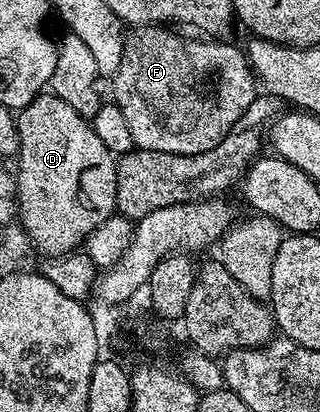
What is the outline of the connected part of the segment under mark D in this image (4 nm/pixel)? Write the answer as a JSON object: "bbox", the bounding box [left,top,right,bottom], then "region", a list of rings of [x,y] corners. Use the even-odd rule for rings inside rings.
{"bbox":[16,92,116,258],"region":[[[43,92],[17,111],[18,170],[16,169],[16,218],[29,238],[29,245],[46,258],[75,253],[90,233],[116,210],[116,155],[104,148],[93,125],[76,108],[64,104],[53,92]]]}

